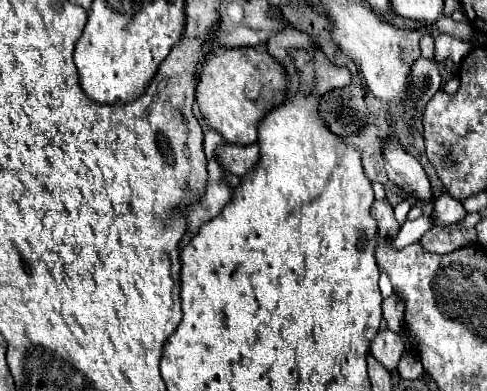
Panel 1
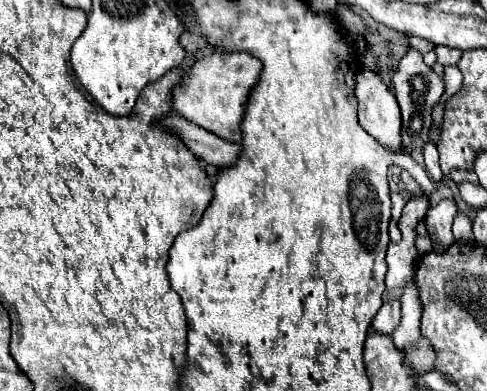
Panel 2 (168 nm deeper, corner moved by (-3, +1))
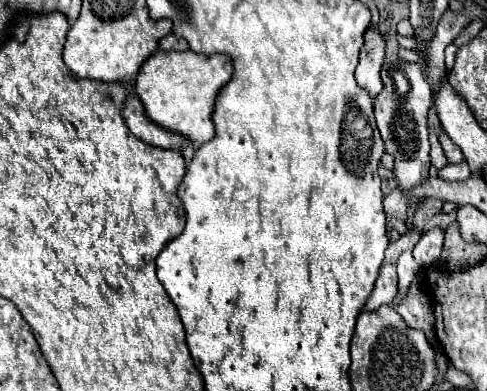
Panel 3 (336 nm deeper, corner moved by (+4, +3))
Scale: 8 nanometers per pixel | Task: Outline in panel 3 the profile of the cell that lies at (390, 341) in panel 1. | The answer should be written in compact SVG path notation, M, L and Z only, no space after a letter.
M385 264L381 266L379 278L375 282L375 288L365 304L367 312L375 312L377 308L391 304L397 294L397 274L395 274L395 264Z

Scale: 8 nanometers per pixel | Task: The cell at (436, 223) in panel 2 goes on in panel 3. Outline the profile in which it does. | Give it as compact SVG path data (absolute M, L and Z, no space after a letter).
M435 226L431 230L427 230L421 240L417 242L417 246L413 248L413 258L417 260L417 264L421 268L429 268L433 264L439 262L441 256L441 248L443 248L443 240L445 240L445 230Z

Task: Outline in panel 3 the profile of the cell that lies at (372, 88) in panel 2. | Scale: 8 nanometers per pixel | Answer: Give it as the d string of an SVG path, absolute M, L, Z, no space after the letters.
M377 28L367 30L365 44L359 56L359 66L355 70L355 78L357 78L359 88L363 88L371 96L371 100L375 100L375 96L379 96L383 88L381 78L379 78L383 58L385 58L385 40L377 32Z

